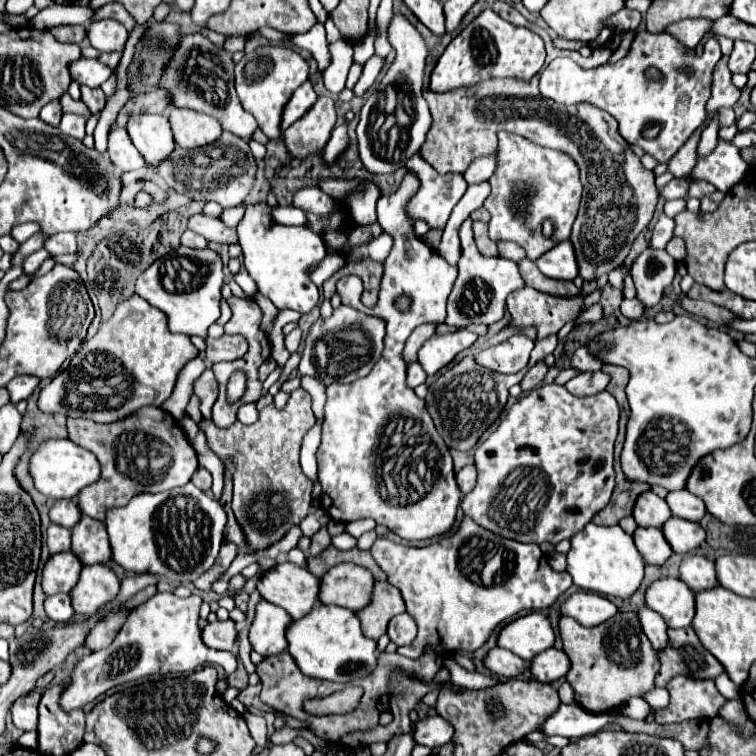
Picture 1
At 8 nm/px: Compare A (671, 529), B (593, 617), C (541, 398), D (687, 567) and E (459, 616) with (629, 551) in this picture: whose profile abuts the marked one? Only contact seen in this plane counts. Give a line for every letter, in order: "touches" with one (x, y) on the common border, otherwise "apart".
A: apart
B: touches (595, 593)
C: touches (581, 530)
D: apart
E: touches (569, 575)

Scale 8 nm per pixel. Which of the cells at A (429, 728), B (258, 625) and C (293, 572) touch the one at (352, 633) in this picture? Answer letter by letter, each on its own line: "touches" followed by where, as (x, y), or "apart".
A: apart
B: touches (285, 636)
C: touches (306, 613)

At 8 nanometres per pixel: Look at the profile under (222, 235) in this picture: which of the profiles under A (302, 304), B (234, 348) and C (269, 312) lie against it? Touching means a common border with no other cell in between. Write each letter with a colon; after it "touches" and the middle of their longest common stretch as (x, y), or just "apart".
A: touches (237, 236)
B: apart
C: apart

